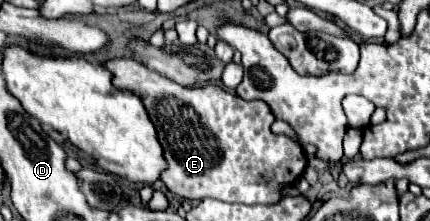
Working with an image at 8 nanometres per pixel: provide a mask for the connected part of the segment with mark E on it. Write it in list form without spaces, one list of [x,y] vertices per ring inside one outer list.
[[[133,58],[107,60],[103,66],[113,74],[115,88],[127,88],[143,100],[167,162],[161,180],[175,196],[271,204],[279,202],[277,190],[281,186],[295,184],[305,172],[303,148],[291,138],[271,132],[275,116],[263,100],[243,100],[219,84],[187,88]]]

